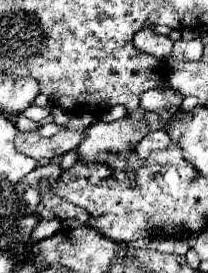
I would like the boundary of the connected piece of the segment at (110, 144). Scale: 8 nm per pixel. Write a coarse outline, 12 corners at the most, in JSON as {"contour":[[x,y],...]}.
{"contour":[[97,121],[77,147],[85,161],[99,153],[129,155],[149,133],[145,121]]}

